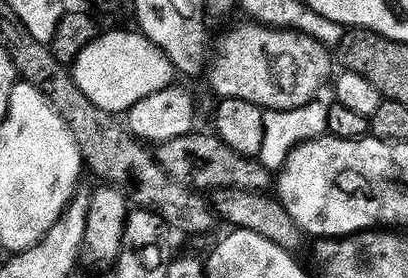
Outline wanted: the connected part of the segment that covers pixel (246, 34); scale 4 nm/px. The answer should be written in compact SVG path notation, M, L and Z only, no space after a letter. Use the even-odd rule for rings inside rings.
M249 19L243 20L243 25L234 25L231 27L230 30L227 31L226 34L223 35L222 38L219 39L218 41L218 50L215 51L214 53L214 58L211 59L210 61L210 66L207 67L206 69L206 81L208 84L210 84L211 89L218 93L217 96L219 98L223 98L223 97L231 97L232 99L248 99L248 103L256 103L257 105L259 105L261 107L261 109L263 111L265 110L269 110L269 109L292 109L292 108L298 108L300 107L302 104L306 103L307 101L312 101L315 100L315 98L317 98L319 96L318 93L318 88L321 87L322 84L327 82L329 82L331 80L332 77L332 72L330 73L330 57L331 57L331 61L332 61L332 53L331 50L329 48L327 48L327 46L325 45L321 45L316 39L312 39L311 37L308 36L307 33L297 33L297 31L295 31L295 29L276 29L273 28L269 25L259 25L258 22L256 21L252 21Z

